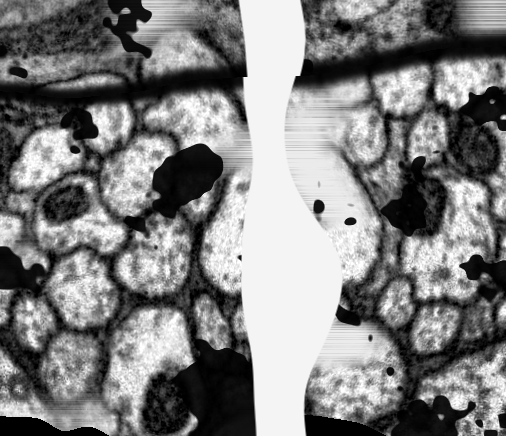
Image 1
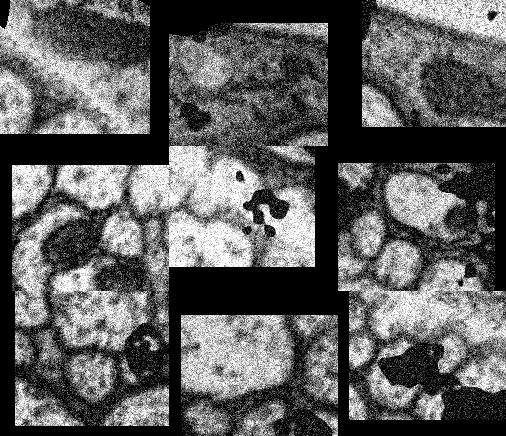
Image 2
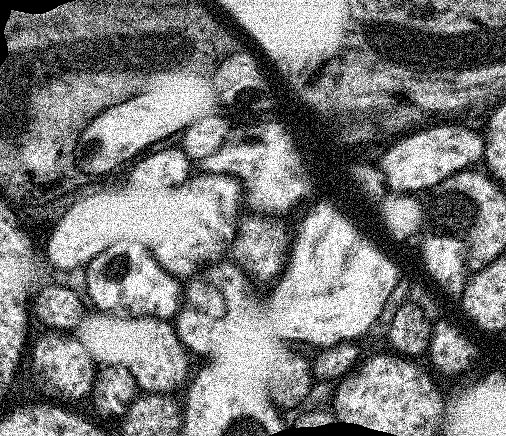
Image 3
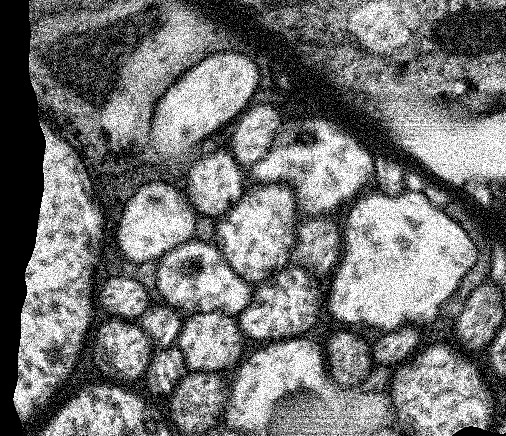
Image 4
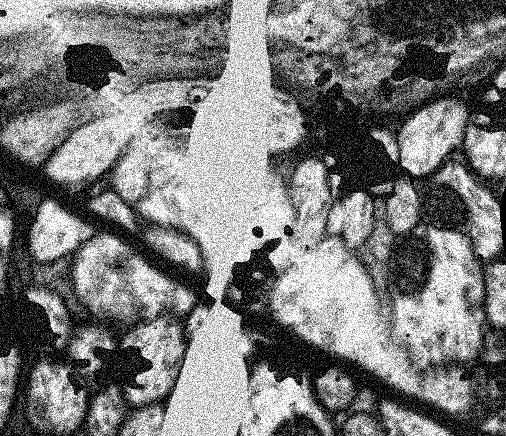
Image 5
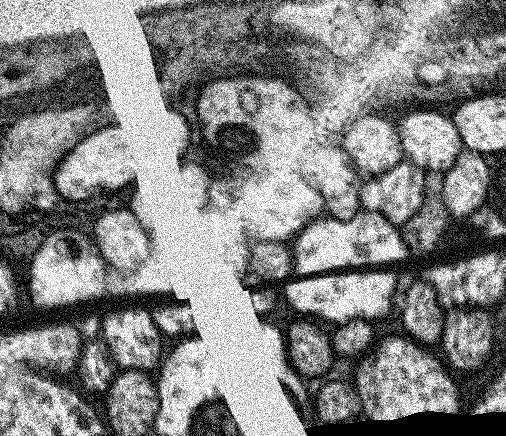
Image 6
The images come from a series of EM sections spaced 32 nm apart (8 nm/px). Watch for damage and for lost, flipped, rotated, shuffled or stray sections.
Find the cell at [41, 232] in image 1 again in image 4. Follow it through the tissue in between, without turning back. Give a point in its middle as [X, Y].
[195, 278]

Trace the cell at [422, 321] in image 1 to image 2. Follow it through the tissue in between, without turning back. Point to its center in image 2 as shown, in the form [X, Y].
[92, 375]

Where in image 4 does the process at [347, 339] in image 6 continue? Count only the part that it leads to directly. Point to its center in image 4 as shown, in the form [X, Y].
[394, 348]

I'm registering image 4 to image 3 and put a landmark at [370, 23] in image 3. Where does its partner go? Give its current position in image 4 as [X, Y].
[439, 21]

